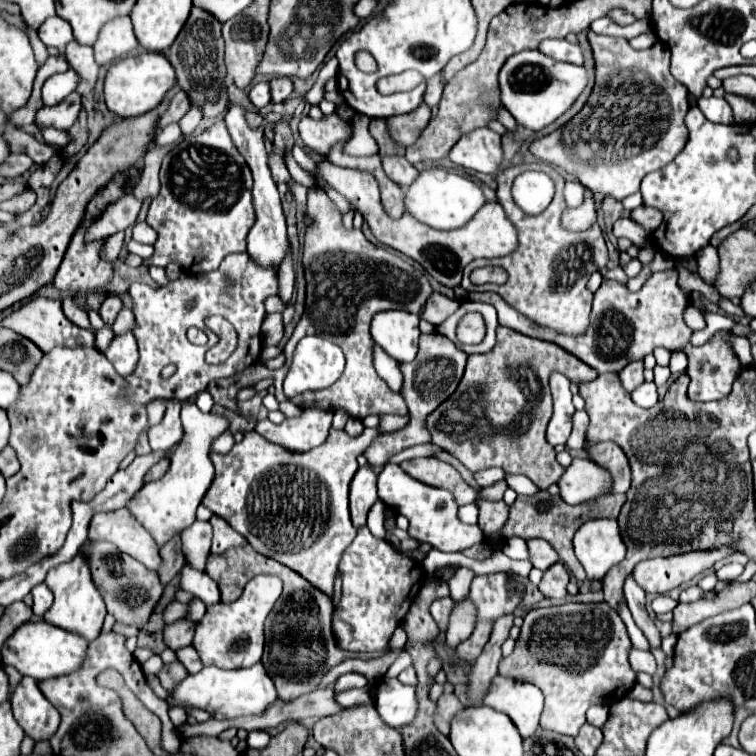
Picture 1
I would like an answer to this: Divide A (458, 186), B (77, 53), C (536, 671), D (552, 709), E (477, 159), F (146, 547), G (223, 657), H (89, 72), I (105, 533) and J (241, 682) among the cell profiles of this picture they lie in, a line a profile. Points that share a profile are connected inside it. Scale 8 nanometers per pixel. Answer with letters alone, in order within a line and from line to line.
A
B H
C D
E
F I
G
J

